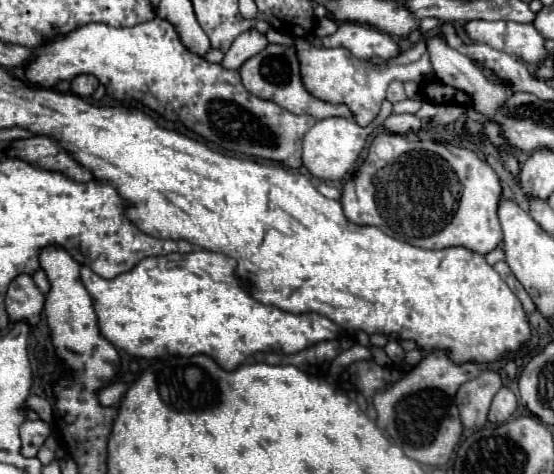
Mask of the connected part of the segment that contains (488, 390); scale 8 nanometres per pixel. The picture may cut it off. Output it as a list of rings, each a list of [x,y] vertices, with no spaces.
[[[485,370],[481,376],[465,382],[459,388],[455,402],[457,402],[459,414],[461,414],[463,426],[467,426],[467,428],[485,426],[491,400],[495,396],[495,392],[499,392],[501,386],[503,386],[503,382],[501,382],[499,374]]]

